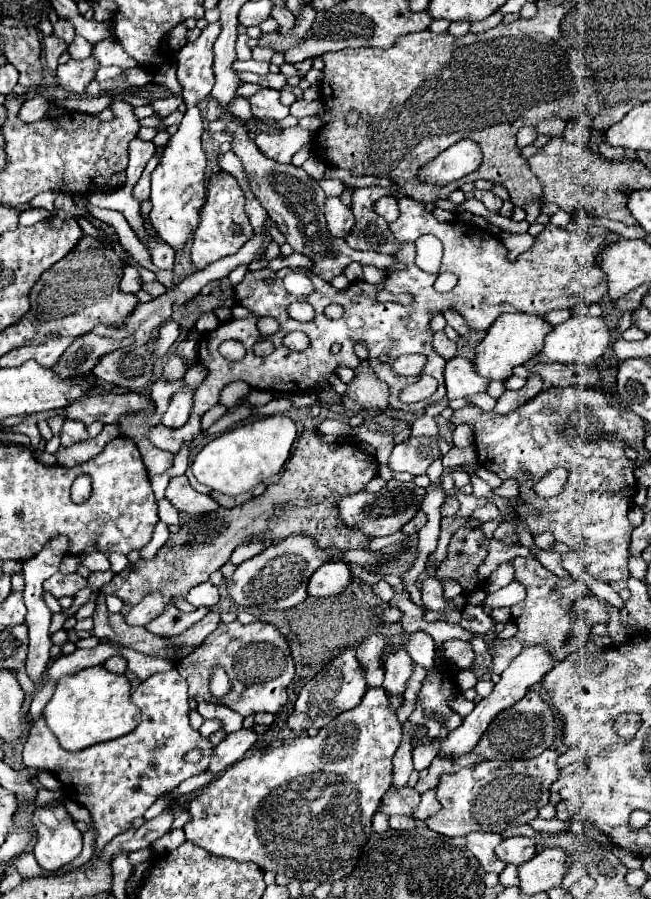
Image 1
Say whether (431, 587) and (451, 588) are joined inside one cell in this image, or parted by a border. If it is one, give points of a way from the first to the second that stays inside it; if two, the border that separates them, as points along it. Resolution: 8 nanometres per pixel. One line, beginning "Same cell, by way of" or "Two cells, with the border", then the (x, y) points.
Two cells, with the border (439, 579), (443, 587), (443, 597), (447, 601), (449, 601)

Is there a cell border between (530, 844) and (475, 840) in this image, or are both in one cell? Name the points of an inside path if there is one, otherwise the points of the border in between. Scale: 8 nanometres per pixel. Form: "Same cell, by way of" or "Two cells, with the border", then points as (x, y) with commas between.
Two cells, with the border (503, 839), (503, 841), (496, 847), (495, 852), (496, 855), (502, 861), (504, 861), (504, 863), (507, 864)

